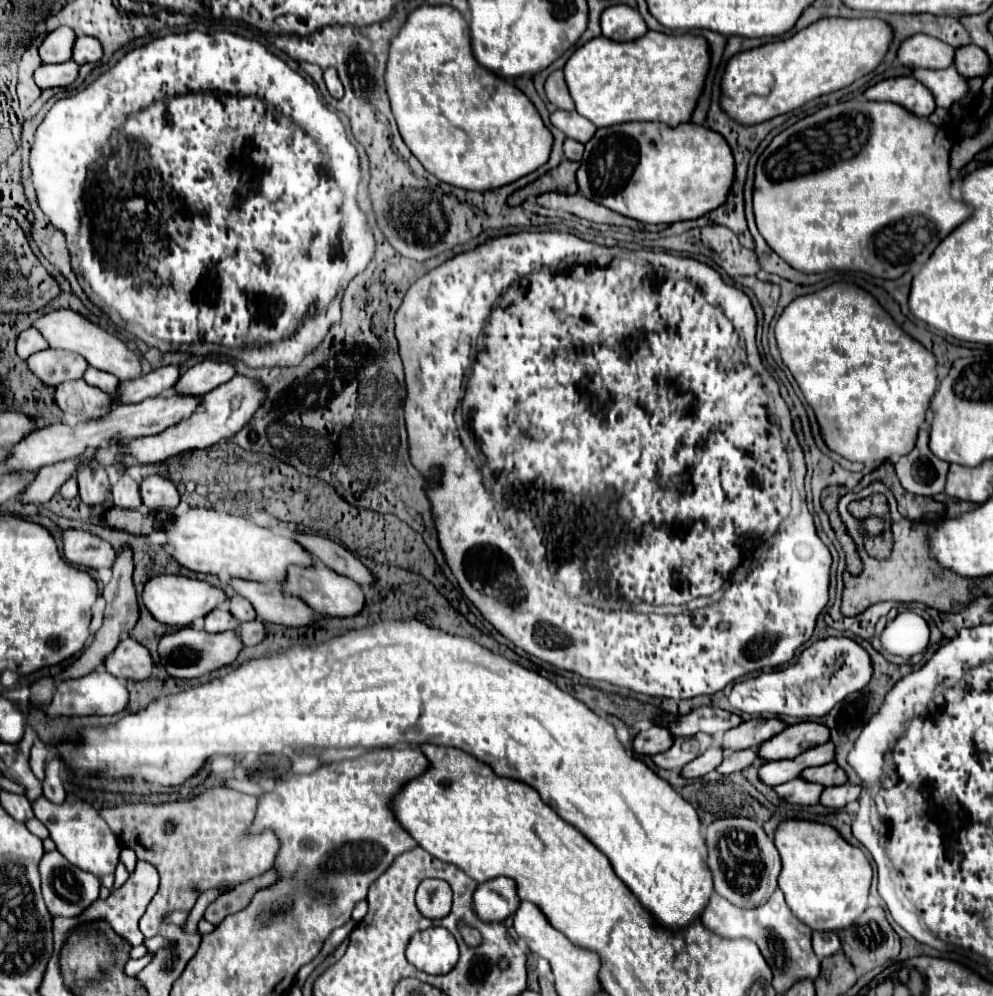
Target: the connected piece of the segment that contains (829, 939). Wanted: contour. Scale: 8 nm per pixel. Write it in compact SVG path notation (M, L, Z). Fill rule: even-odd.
M813 933L813 951L819 959L831 957L841 949L837 933Z

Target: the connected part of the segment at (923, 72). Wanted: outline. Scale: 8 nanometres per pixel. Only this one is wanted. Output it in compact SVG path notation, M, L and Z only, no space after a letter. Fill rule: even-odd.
M953 67L929 71L929 69L913 69L913 77L923 83L935 97L937 107L951 107L955 101L965 97L967 81Z

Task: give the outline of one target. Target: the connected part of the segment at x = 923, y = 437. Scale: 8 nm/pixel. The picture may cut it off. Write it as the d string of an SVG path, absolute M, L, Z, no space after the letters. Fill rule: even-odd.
M919 431L917 443L911 453L903 455L895 463L895 473L905 491L915 495L937 495L943 493L945 475L949 465L937 459L929 449L929 433Z

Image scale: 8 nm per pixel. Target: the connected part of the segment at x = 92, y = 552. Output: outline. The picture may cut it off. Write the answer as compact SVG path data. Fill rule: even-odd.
M65 529L61 539L65 545L65 559L75 567L101 569L101 567L111 567L115 561L111 545L91 533Z

